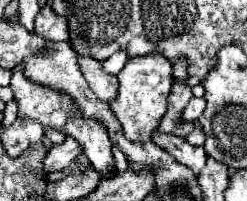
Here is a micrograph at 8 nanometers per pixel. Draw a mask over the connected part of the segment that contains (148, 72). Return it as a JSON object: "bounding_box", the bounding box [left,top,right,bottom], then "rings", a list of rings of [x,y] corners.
{"bounding_box":[110,55,172,141],"rings":[[[146,55],[128,59],[124,69],[118,73],[120,89],[118,99],[110,103],[114,115],[118,117],[124,135],[132,141],[152,141],[152,133],[158,129],[158,123],[166,111],[168,95],[172,91],[172,65],[160,55]]]}

